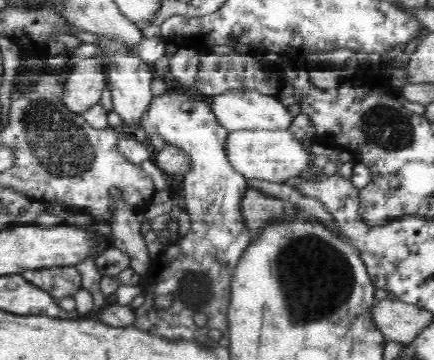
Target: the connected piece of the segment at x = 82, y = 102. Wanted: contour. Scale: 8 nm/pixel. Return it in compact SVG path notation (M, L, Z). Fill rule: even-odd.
M99 57L84 58L75 64L64 82L62 98L64 107L76 115L100 103L107 81Z

